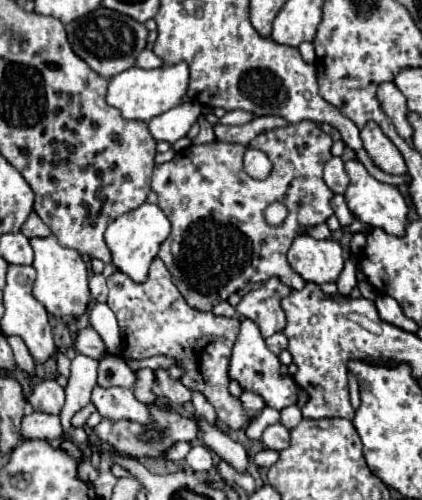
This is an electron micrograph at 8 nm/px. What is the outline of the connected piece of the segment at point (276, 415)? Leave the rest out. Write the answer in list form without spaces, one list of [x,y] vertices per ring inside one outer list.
[[[264,407],[256,415],[252,415],[252,419],[248,421],[248,425],[246,425],[248,439],[260,439],[262,437],[262,431],[268,425],[276,423],[276,421],[280,421],[280,411],[278,409],[272,409],[272,407]]]

